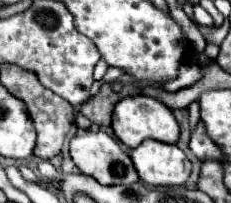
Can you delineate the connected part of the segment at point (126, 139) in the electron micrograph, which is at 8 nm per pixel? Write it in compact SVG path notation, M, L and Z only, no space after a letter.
M135 94L135 96L127 96L127 98L119 100L113 108L111 128L117 136L117 140L121 140L127 148L137 148L147 138L167 142L167 144L175 144L179 138L179 124L175 120L171 108L167 108L157 98L145 96L145 94Z

